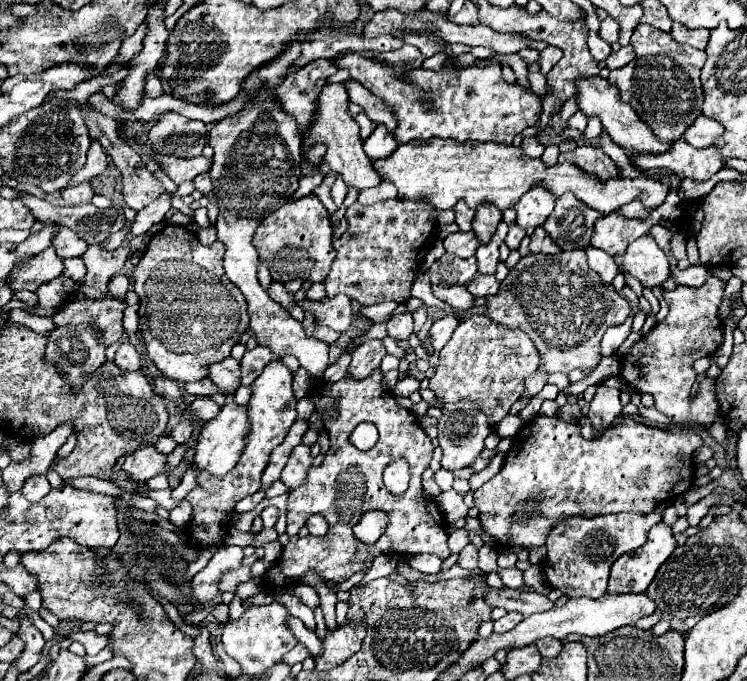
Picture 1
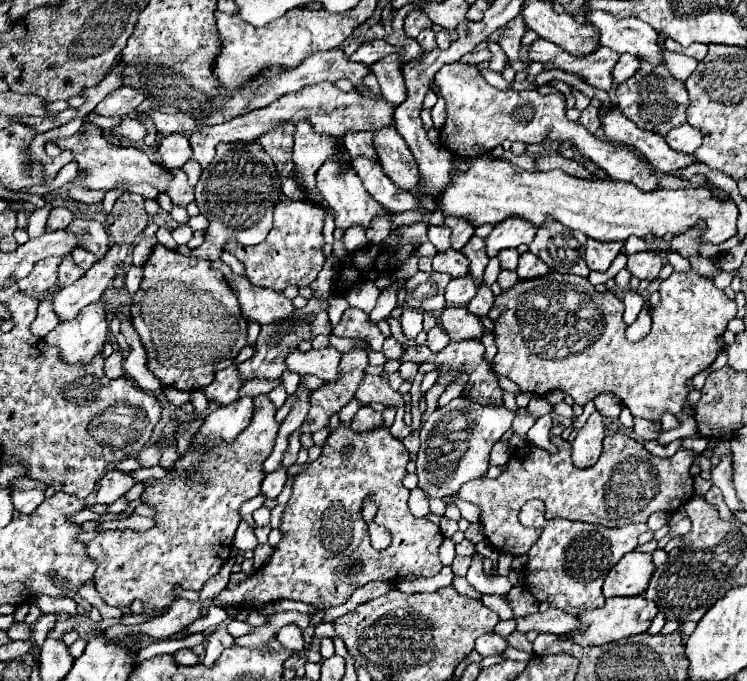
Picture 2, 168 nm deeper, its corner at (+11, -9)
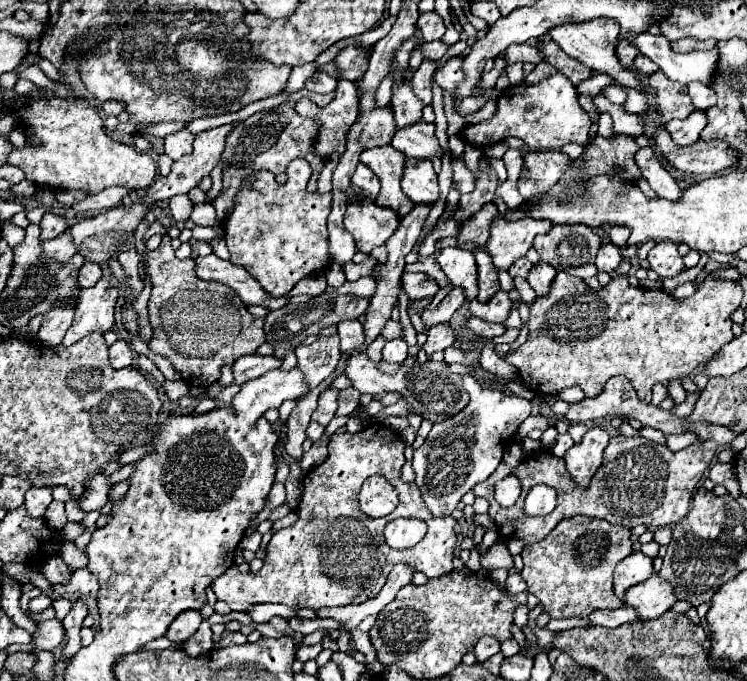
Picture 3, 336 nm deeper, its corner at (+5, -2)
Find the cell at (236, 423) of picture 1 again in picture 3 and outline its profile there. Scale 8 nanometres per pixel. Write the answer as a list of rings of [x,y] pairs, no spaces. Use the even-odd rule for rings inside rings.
[[[299,367],[289,371],[275,369],[247,381],[233,397],[233,409],[237,411],[237,417],[251,427],[269,407],[279,407],[287,399],[299,399],[307,391],[309,387]]]

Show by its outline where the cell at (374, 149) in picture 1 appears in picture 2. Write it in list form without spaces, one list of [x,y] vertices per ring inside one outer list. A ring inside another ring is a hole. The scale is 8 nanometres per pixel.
[[[357,156],[353,160],[353,168],[357,176],[363,180],[365,190],[385,208],[403,212],[403,210],[419,210],[417,200],[409,192],[397,192],[397,186],[389,180],[389,176],[383,172],[381,164],[377,158],[367,158],[367,156]]]

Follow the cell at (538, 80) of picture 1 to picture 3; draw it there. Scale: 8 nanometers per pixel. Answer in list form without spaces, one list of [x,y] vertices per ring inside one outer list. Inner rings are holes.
[[[431,41],[431,43],[425,43],[421,47],[421,51],[423,51],[425,61],[439,61],[449,51],[449,47],[445,43],[441,43],[441,41]]]

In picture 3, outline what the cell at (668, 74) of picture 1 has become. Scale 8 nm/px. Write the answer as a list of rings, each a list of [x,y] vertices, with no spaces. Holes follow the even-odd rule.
[[[663,71],[649,75],[647,87],[649,87],[649,91],[653,91],[655,107],[657,107],[657,113],[663,123],[667,123],[671,119],[689,117],[695,111],[691,97],[687,93],[687,87],[679,85],[677,81],[669,81],[663,75]]]

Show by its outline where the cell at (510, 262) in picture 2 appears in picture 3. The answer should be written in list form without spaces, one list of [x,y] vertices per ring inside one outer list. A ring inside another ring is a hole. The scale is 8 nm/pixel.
[[[521,257],[521,259],[515,261],[515,265],[509,269],[509,275],[511,275],[511,277],[523,277],[523,279],[527,279],[531,267],[533,267],[533,265],[527,261],[527,257]]]

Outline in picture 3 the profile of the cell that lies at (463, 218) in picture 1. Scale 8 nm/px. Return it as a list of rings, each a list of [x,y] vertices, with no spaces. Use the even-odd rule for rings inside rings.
[[[495,201],[485,203],[479,213],[475,213],[467,219],[467,225],[463,225],[463,233],[457,239],[457,243],[473,241],[473,243],[479,243],[483,247],[489,239],[489,229],[491,229],[491,223],[497,215],[499,215],[499,211],[497,211]]]

